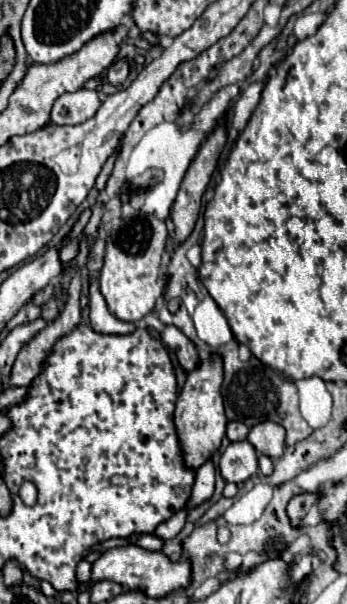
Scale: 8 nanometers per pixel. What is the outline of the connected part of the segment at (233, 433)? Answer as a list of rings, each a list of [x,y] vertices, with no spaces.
[[[230,422],[226,428],[226,436],[230,442],[242,442],[248,438],[248,428],[242,422]]]

